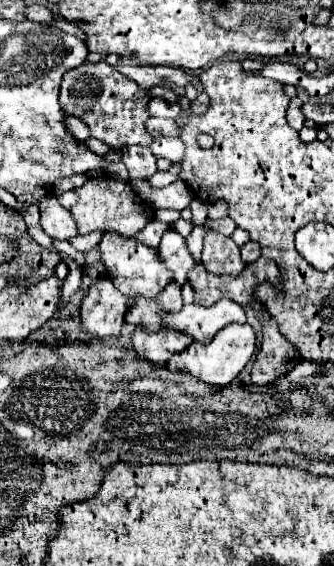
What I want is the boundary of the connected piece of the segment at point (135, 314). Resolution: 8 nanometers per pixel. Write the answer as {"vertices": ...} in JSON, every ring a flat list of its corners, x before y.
{"vertices":[[139,297,135,299,135,305,127,311,127,323,131,325,145,325,149,331,157,329,163,321,163,315,167,309,161,309,155,297]]}

